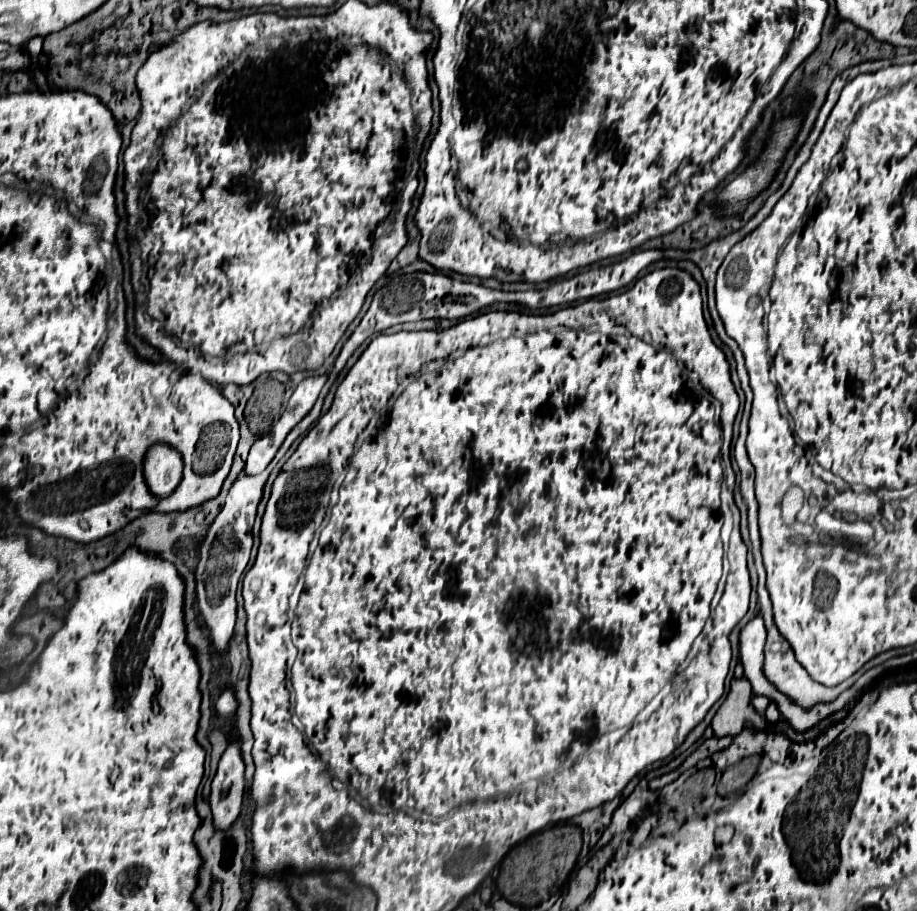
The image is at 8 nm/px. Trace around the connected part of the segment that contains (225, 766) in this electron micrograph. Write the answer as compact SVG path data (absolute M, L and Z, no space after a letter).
M234 732L230 734L230 746L222 754L218 772L212 780L210 808L214 816L214 826L218 830L228 830L230 824L240 816L244 800L244 762Z

